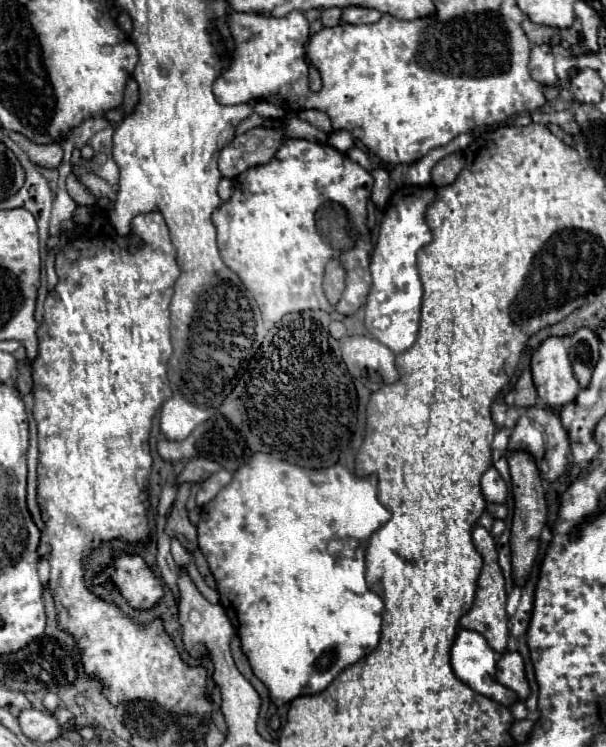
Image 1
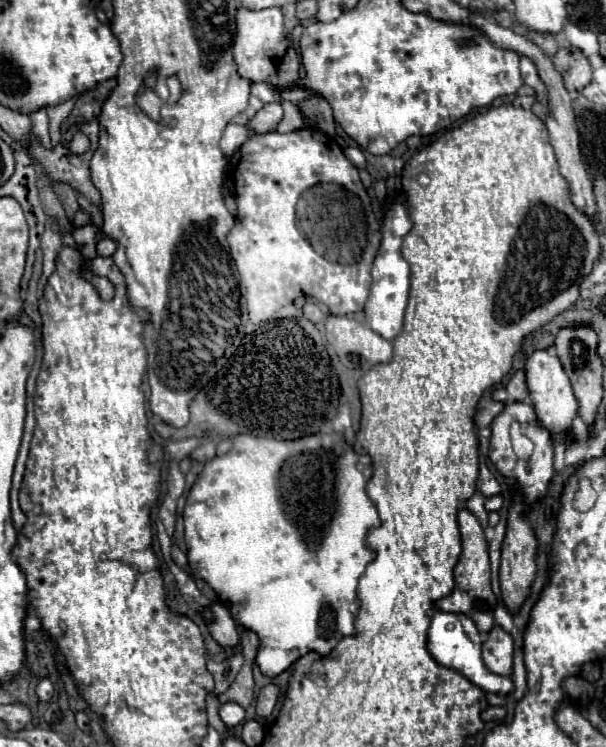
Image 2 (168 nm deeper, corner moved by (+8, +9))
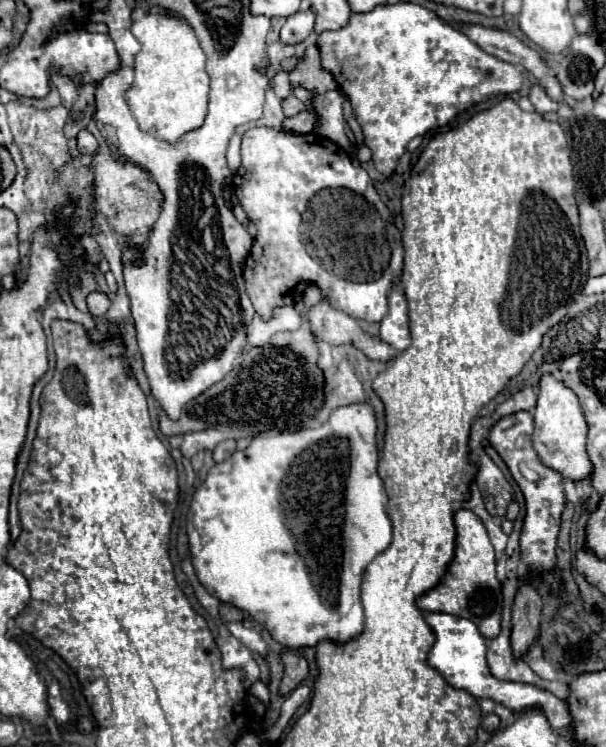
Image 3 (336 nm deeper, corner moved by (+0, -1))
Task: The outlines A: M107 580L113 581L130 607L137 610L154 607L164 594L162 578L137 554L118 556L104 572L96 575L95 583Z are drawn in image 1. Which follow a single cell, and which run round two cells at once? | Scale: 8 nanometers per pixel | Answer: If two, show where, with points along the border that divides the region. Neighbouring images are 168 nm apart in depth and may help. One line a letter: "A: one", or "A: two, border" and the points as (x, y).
A: one

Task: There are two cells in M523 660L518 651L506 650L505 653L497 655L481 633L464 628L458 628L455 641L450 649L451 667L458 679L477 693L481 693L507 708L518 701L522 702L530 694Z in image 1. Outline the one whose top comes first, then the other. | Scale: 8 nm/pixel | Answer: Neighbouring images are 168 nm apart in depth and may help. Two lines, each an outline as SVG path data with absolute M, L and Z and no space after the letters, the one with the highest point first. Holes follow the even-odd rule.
M458 628L455 641L453 641L450 649L450 663L453 673L455 673L458 679L461 679L463 683L469 685L477 693L481 693L481 695L489 697L489 699L493 699L493 701L497 701L497 703L507 708L519 701L517 694L497 682L495 677L497 654L487 644L487 640L481 633L470 629Z
M508 651L497 655L496 680L511 689L523 701L530 694L530 686L525 677L524 659L518 651Z

